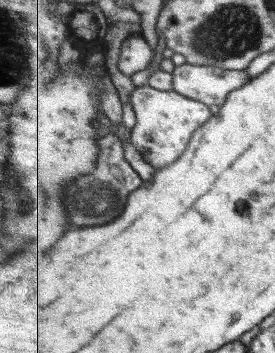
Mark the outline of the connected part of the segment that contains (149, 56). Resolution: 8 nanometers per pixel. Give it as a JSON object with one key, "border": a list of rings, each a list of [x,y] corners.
{"border":[[[128,35],[120,46],[118,70],[126,76],[133,76],[153,62],[154,53],[150,39]]]}

